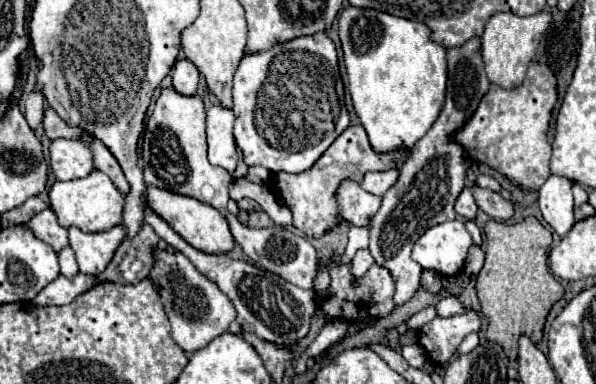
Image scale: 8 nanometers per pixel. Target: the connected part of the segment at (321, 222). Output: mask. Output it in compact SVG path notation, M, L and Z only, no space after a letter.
M351 125L335 139L335 143L321 155L321 159L309 171L299 173L299 175L277 173L273 177L275 193L291 209L293 225L299 231L303 231L307 237L321 237L327 229L331 229L339 223L337 205L335 205L335 191L343 179L363 181L363 175L367 171L389 171L395 167L399 169L407 161L407 155L409 155L407 149L377 153L371 147L365 129L361 125Z

